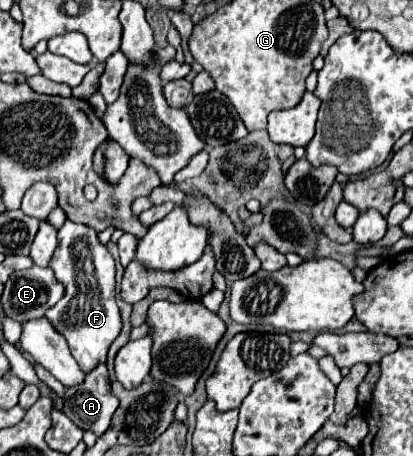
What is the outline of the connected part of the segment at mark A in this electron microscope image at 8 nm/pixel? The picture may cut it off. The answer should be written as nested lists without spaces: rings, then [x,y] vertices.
[[[105,365],[93,369],[81,387],[67,389],[63,413],[83,431],[95,433],[101,437],[111,423],[119,399],[113,395],[109,385],[109,371]]]

